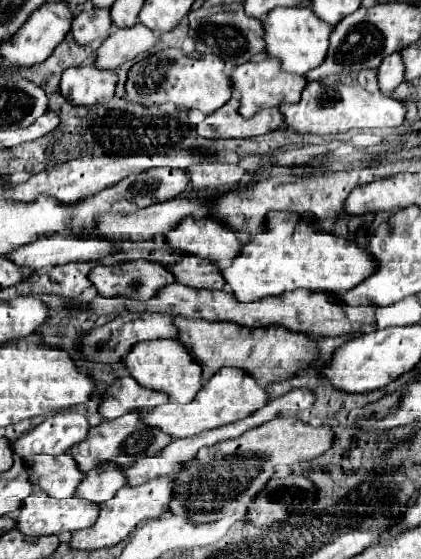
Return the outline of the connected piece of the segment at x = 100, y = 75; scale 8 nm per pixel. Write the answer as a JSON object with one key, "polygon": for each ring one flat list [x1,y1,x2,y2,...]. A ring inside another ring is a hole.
{"polygon":[[69,67,61,79,61,93,75,105,111,101,117,87,117,73,91,67]]}

